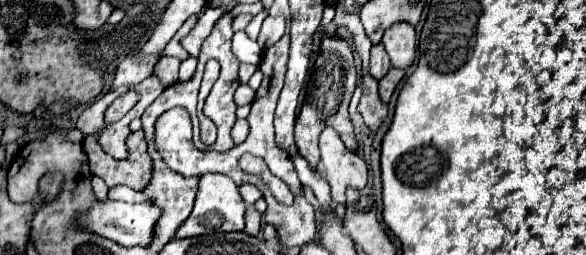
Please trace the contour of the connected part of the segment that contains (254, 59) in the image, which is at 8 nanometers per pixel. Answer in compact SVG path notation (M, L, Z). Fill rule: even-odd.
M235 32L233 36L233 54L239 58L239 62L249 62L259 66L263 58L263 50L257 42L253 42L245 32Z

